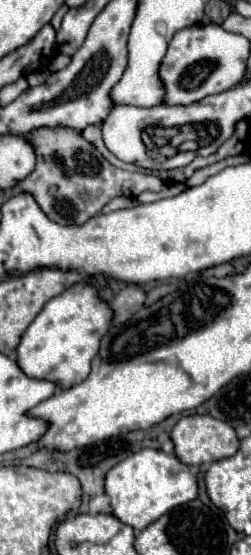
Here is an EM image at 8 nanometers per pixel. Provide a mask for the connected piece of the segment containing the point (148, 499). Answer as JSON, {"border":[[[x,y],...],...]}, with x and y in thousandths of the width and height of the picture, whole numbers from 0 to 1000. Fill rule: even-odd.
{"border":[[[558,809],[454,838],[422,852],[422,892],[446,906],[446,924],[494,942],[534,953],[574,953],[685,914],[733,910],[789,892],[781,859],[757,852],[749,838],[717,834],[693,820],[669,820],[629,809]]]}

